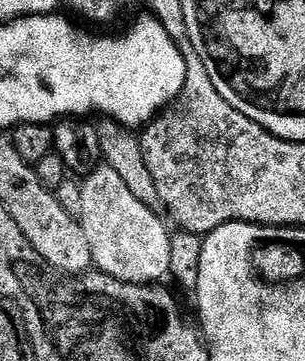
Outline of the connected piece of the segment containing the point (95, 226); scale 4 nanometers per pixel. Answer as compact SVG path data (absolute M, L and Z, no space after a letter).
M106 166L94 169L82 182L83 189L79 192L78 219L85 230L85 238L89 238L92 265L107 276L117 278L121 282L130 284L157 284L166 281L166 276L171 272L171 259L175 252L171 249L171 236L163 225L163 220L156 209L145 206L129 186L125 186L117 170Z

